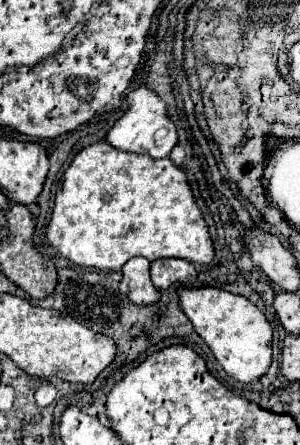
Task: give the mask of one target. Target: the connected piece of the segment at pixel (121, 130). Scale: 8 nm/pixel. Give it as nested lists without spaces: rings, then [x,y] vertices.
[[[145,86],[127,94],[127,102],[129,102],[129,110],[113,124],[105,142],[109,142],[111,146],[115,146],[123,152],[147,154],[151,158],[169,156],[171,148],[177,144],[177,130],[175,130],[175,124],[167,116],[165,102],[157,94],[147,90]]]

